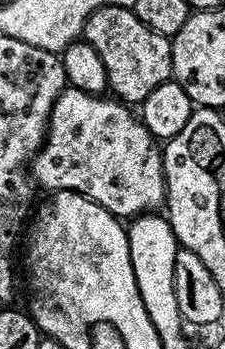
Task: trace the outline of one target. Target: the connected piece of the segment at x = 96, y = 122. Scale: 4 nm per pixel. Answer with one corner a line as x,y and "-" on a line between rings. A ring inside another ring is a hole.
68,84
53,104
47,140
29,163
30,177
40,187
43,185
47,192
72,190
84,194
120,220
158,211
167,197
163,152
160,143
143,127
142,121
126,109
130,110
114,97
90,94

